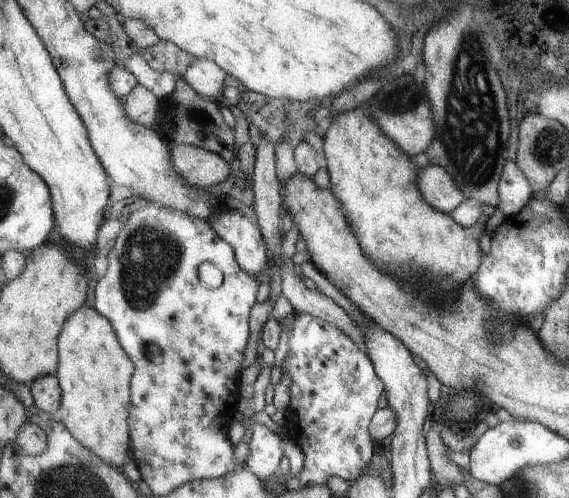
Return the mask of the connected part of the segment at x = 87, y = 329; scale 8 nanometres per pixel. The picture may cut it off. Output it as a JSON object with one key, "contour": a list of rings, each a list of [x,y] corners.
{"contour":[[[91,303],[82,305],[82,308],[78,308],[66,319],[59,345],[61,363],[57,374],[39,376],[31,384],[36,405],[45,415],[61,410],[62,422],[86,448],[114,467],[124,466],[124,460],[128,458],[128,440],[131,440],[128,432],[128,410],[132,403],[132,376],[135,366],[122,348],[111,320],[102,316]]]}

